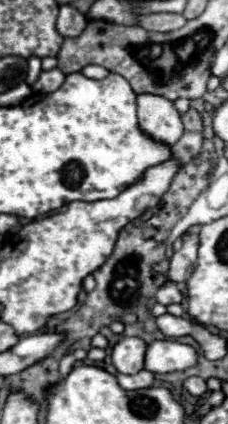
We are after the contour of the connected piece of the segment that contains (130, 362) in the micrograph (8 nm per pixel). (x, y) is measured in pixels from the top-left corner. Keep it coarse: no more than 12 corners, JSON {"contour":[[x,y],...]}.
{"contour":[[122,337],[112,347],[120,373],[144,369],[146,343]]}

